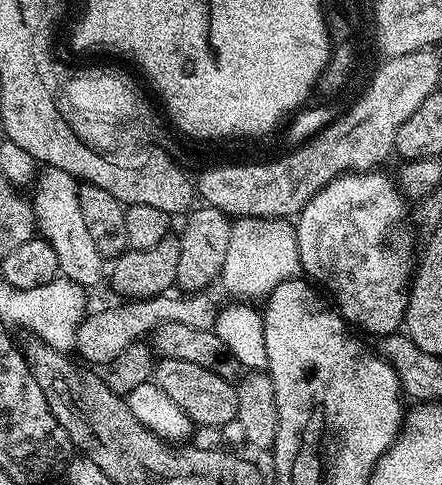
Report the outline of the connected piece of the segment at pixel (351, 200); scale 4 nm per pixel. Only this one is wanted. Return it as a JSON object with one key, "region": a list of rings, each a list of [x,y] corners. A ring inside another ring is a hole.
{"region":[[[382,170],[348,172],[338,176],[332,182],[325,184],[324,187],[302,207],[301,212],[298,213],[294,232],[295,242],[298,243],[301,271],[305,273],[311,281],[319,280],[319,282],[330,291],[331,297],[329,296],[329,299],[332,301],[332,304],[332,299],[334,299],[335,305],[333,304],[333,307],[336,309],[338,315],[346,321],[347,325],[353,326],[359,333],[367,332],[370,336],[376,336],[375,338],[383,338],[397,333],[399,329],[403,327],[406,319],[406,302],[408,299],[407,280],[412,272],[412,261],[415,259],[416,252],[410,249],[410,232],[406,229],[406,205],[408,205],[408,200],[402,195],[399,185],[395,183],[393,179],[390,181],[384,173],[378,171]]]}

